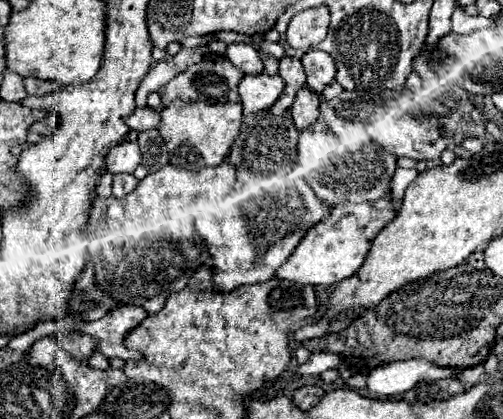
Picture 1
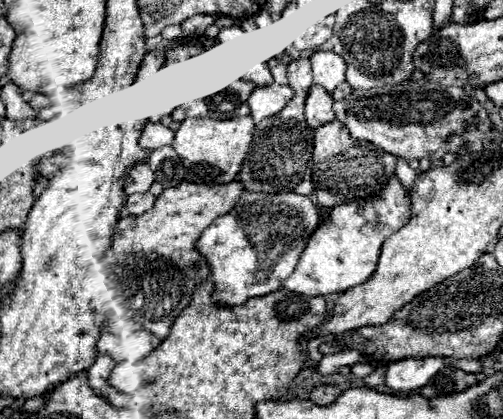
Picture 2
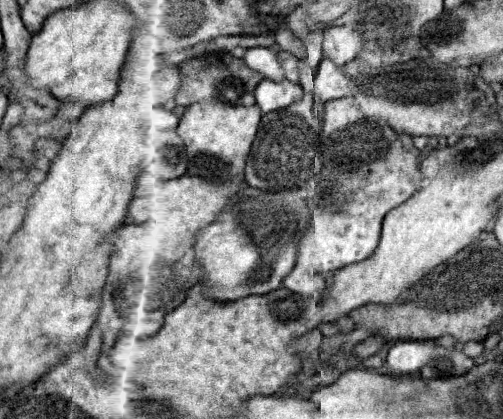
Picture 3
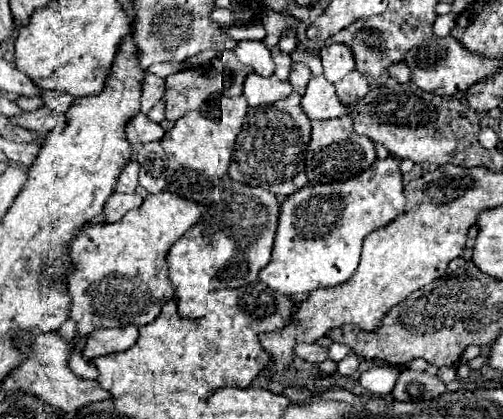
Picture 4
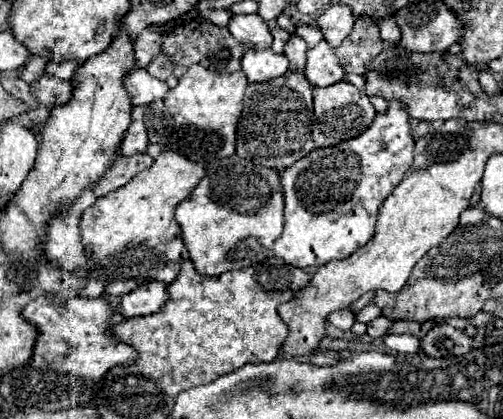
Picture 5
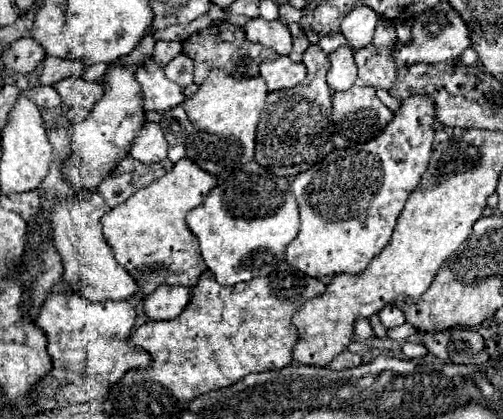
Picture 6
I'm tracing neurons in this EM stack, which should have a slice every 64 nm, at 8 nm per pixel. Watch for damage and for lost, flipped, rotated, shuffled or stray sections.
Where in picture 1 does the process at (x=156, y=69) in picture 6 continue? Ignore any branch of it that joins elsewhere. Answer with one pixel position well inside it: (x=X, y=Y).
(x=143, y=117)

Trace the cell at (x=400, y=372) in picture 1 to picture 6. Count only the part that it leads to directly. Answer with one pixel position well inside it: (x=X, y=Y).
(x=414, y=351)

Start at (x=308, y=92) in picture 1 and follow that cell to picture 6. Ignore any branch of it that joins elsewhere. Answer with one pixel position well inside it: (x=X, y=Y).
(x=343, y=75)

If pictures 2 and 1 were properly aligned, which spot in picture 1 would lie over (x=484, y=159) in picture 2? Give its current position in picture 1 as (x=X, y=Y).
(x=483, y=163)

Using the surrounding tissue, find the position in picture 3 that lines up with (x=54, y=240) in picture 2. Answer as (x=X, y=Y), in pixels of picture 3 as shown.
(x=53, y=227)

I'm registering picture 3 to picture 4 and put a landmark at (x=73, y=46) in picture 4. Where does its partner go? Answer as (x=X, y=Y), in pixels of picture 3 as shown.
(x=85, y=51)

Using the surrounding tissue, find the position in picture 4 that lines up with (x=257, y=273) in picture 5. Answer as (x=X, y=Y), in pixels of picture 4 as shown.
(x=238, y=297)

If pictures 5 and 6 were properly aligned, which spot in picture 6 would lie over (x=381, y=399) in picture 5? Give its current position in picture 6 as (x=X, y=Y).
(x=398, y=406)

